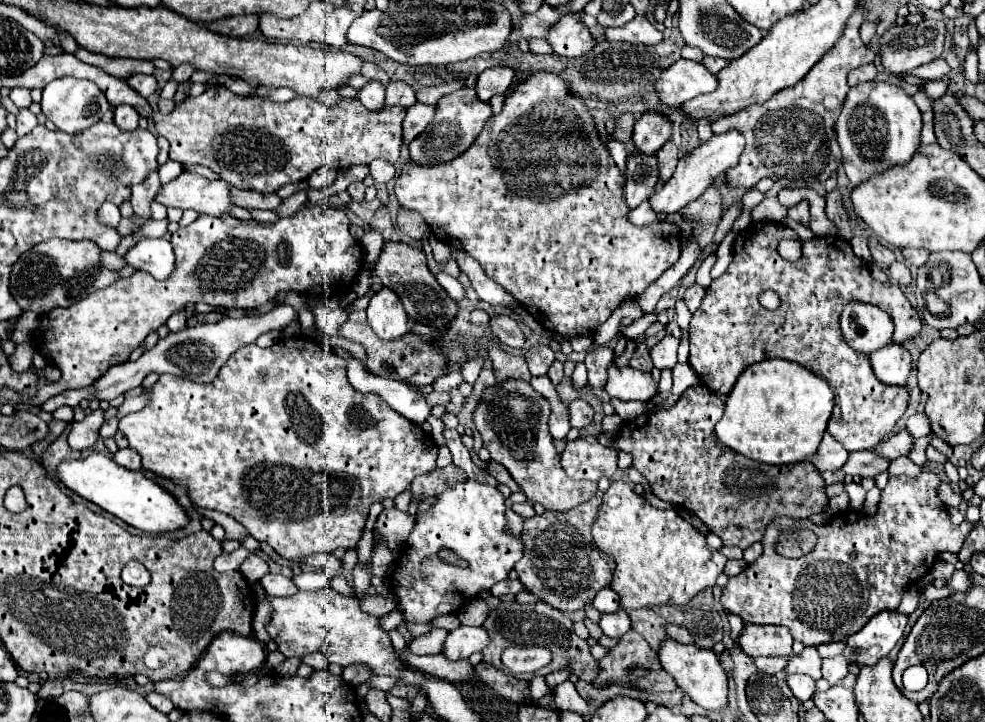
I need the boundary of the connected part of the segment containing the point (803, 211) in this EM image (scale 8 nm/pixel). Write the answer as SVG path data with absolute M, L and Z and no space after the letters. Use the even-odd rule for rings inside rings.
M799 203L799 205L791 207L791 209L789 209L789 217L791 217L793 221L809 227L809 207L807 207L807 203Z

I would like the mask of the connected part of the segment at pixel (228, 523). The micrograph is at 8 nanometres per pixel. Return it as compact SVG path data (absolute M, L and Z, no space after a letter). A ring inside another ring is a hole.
M195 507L195 509L197 509L197 511L199 511L199 513L206 518L210 518L215 523L222 525L226 530L226 539L241 541L241 539L248 534L248 531L245 529L245 527L224 513L220 513L218 511L209 512L207 509L201 509L199 507Z

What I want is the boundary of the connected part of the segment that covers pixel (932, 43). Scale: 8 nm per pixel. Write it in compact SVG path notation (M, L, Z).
M923 19L919 25L895 25L885 35L881 35L881 59L883 67L891 73L905 73L913 71L925 63L931 63L941 57L945 49L947 27L943 19Z

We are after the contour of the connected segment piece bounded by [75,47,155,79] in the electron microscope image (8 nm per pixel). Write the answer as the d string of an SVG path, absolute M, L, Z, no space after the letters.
M77 49L75 53L77 59L91 63L95 67L101 67L105 73L119 77L119 79L129 79L131 75L137 73L153 73L155 65L151 61L141 61L141 59L121 59L121 57L107 57L101 53L91 53L89 49Z

